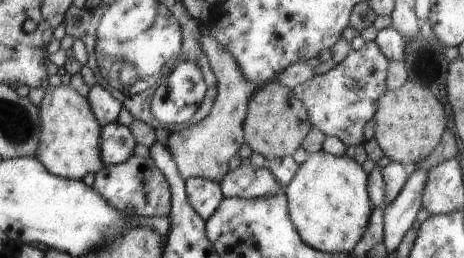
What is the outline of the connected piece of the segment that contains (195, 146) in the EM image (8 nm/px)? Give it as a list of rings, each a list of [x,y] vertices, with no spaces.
[[[202,35],[199,41],[214,73],[217,95],[210,112],[198,124],[170,132],[166,146],[177,166],[178,174],[184,180],[202,177],[218,183],[229,171],[228,162],[238,155],[240,146],[245,142],[243,124],[247,106],[252,93],[258,90],[259,86],[245,78],[234,56],[212,35]]]

